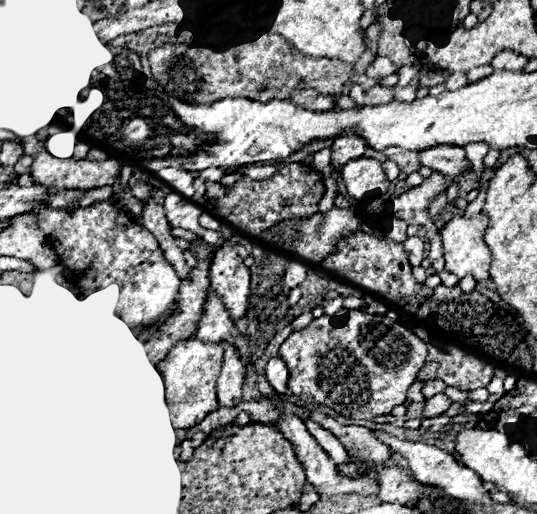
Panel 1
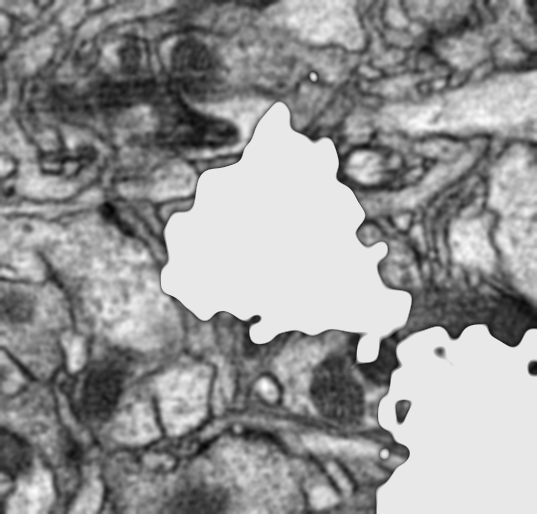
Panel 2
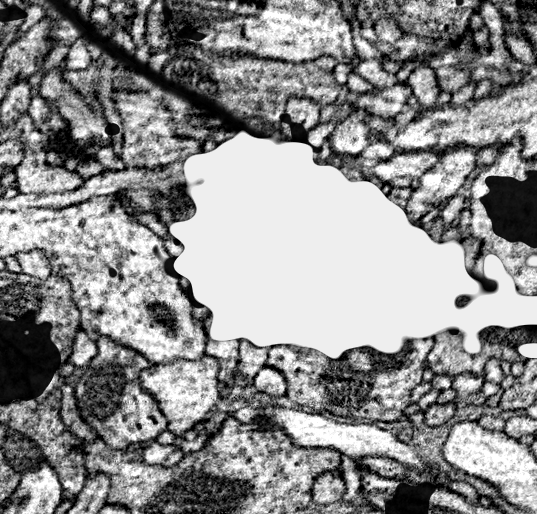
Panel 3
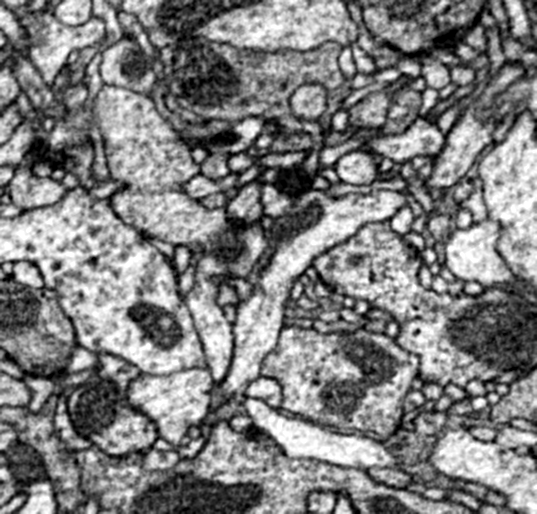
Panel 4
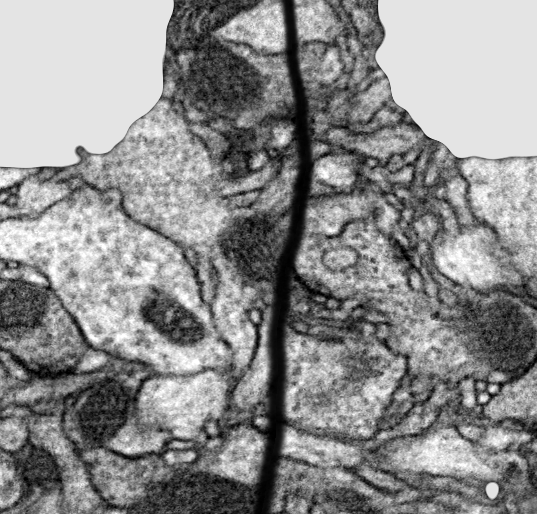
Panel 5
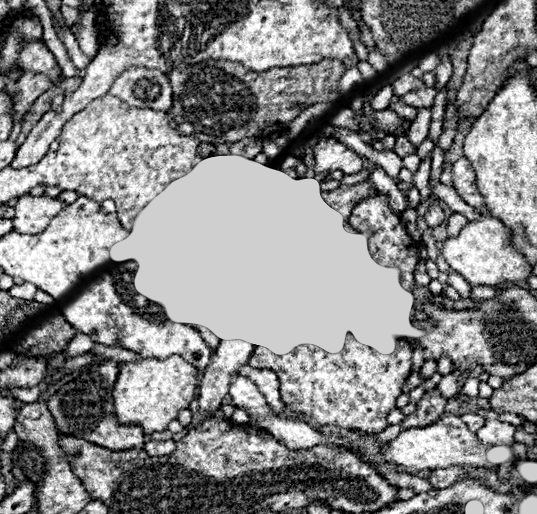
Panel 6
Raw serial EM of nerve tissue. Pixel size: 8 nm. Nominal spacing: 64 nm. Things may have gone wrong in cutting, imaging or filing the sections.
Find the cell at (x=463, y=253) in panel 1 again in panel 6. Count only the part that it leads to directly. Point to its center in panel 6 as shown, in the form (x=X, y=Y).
(x=481, y=253)

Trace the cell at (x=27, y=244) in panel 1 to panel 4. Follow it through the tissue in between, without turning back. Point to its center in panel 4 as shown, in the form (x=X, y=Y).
(x=25, y=273)

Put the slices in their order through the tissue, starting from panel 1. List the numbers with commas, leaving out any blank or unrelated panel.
1, 2, 3, 4, 5, 6

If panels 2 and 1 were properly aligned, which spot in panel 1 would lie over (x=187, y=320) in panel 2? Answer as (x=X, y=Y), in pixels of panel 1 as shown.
(x=196, y=303)

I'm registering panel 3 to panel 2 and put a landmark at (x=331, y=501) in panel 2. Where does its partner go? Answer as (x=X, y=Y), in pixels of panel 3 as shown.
(x=337, y=492)

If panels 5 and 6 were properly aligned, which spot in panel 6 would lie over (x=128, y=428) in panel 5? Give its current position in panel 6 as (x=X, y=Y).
(x=109, y=418)

